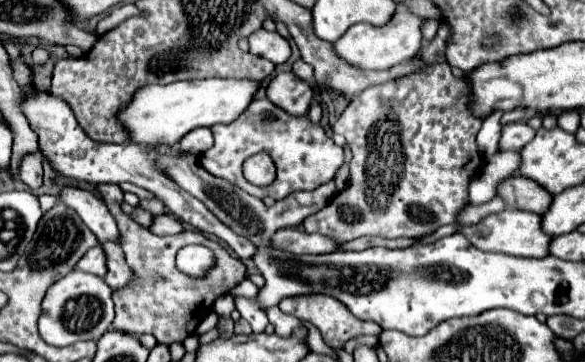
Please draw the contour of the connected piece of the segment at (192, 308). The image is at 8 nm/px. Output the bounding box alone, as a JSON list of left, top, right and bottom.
[96,183,246,345]

